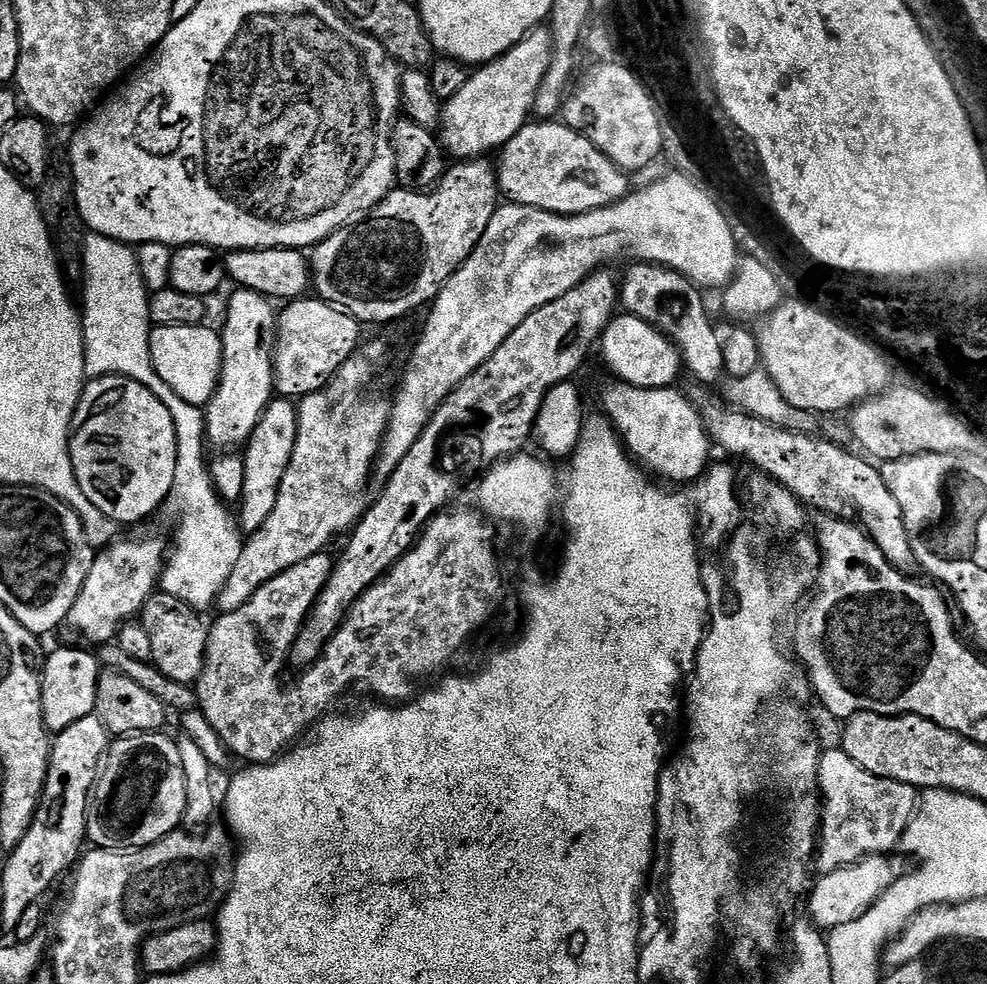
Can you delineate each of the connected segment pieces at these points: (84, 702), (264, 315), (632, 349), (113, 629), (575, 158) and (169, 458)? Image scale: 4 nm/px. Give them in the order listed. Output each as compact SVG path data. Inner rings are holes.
M60 648L57 652L47 653L40 685L44 725L48 727L49 733L66 730L78 722L78 718L86 718L95 713L101 671L102 665L92 652L83 652L80 648Z
M236 290L232 301L228 304L228 317L224 320L224 328L222 327L224 366L220 369L220 384L216 387L216 393L212 395L212 401L206 405L204 412L204 430L207 443L211 447L213 444L216 448L224 448L220 450L236 450L247 445L254 426L258 426L262 414L274 399L276 375L272 372L272 357L276 351L278 312L271 306L273 307L265 297L247 290Z
M622 312L605 327L598 341L598 353L617 381L639 388L667 388L675 385L682 373L680 352L668 337L644 319Z
M156 536L113 540L97 551L96 561L90 566L90 574L68 615L70 624L94 646L115 641L125 623L143 612L145 602L157 591L165 564L166 548L164 552L164 544Z
M563 122L525 124L508 144L499 149L499 156L500 164L498 160L495 165L496 183L500 186L503 199L554 212L557 216L577 216L605 208L616 204L630 191L629 177L622 169L606 158L594 142Z
M104 376L85 383L72 419L68 449L82 494L86 494L86 498L90 498L90 502L94 502L94 506L98 506L98 510L102 510L106 518L116 521L117 525L136 524L154 515L160 503L171 497L176 477L174 418L170 418L170 410L166 410L166 406L162 406L162 402L158 402L146 386L132 381L130 377Z

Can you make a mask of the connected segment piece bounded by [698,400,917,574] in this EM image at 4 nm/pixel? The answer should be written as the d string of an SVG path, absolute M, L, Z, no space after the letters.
M708 400L698 408L709 441L715 447L717 444L730 455L749 460L757 473L776 481L801 504L813 504L829 517L844 518L849 515L847 512L856 511L855 519L895 568L908 574L913 571L911 568L917 567L916 555L906 534L906 522L902 518L902 506L898 506L898 500L890 494L879 467L871 459L855 456L828 440L807 436L807 431L780 428L749 412L721 404Z

